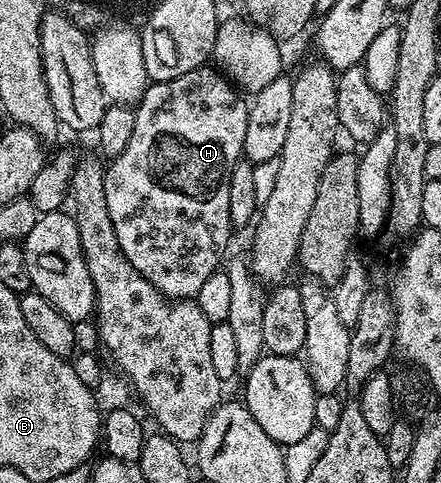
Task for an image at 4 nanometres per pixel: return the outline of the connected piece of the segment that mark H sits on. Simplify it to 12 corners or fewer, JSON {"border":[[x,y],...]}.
{"border":[[153,82],[105,168],[119,250],[171,300],[222,267],[249,104]]}

